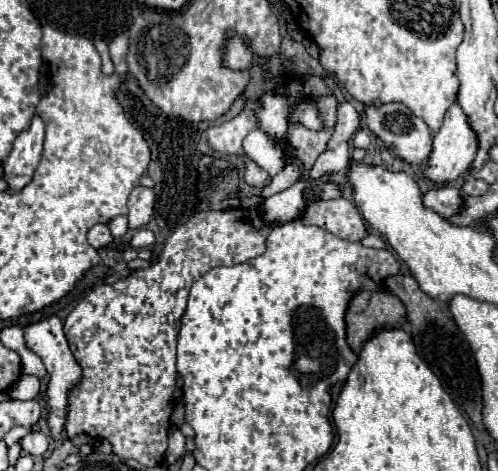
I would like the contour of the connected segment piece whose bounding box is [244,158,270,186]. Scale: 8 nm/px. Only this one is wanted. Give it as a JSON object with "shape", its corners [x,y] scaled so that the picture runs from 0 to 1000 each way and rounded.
{"shape":[[[494,335],[494,369],[490,369],[490,382],[502,395],[530,395],[534,386],[542,386],[542,374],[534,374],[534,365],[526,365],[506,340]]]}

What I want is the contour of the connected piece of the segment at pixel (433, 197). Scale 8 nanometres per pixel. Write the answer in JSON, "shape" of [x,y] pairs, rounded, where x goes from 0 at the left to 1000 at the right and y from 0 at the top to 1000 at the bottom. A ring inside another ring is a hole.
{"shape":[[[892,395],[892,399],[876,399],[851,412],[851,433],[859,442],[867,442],[871,450],[880,450],[884,459],[916,459],[932,446],[932,416],[928,403],[912,399],[912,395]]]}

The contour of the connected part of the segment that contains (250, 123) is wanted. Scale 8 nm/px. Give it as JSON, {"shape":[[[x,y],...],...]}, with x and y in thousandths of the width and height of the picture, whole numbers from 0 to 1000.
{"shape":[[[494,221],[494,229],[474,251],[446,259],[442,268],[422,268],[414,276],[422,310],[442,327],[486,327],[490,331],[486,297],[502,276],[518,272],[510,234],[514,234],[514,221]]]}

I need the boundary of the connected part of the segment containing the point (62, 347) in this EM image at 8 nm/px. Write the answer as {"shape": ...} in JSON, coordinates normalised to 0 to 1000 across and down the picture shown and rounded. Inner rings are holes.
{"shape":[[[100,671],[100,675],[88,675],[80,684],[68,684],[68,688],[52,692],[48,696],[48,722],[52,722],[52,739],[64,743],[68,752],[76,752],[84,760],[92,786],[96,786],[96,798],[100,798],[100,811],[96,811],[96,866],[100,866],[96,904],[100,904],[104,930],[116,930],[120,913],[129,904],[137,828],[157,815],[161,781],[153,777],[153,764],[149,764],[149,756],[137,739],[137,726],[133,726],[133,713],[129,713],[129,701],[124,701],[124,684],[120,684],[116,671]]]}

